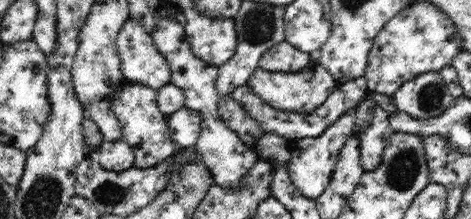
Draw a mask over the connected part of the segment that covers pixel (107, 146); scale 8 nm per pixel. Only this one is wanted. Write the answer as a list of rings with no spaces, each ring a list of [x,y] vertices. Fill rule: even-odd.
[[[122,140],[106,141],[100,150],[92,153],[88,159],[100,164],[105,170],[121,172],[134,167],[135,155],[130,144]]]

